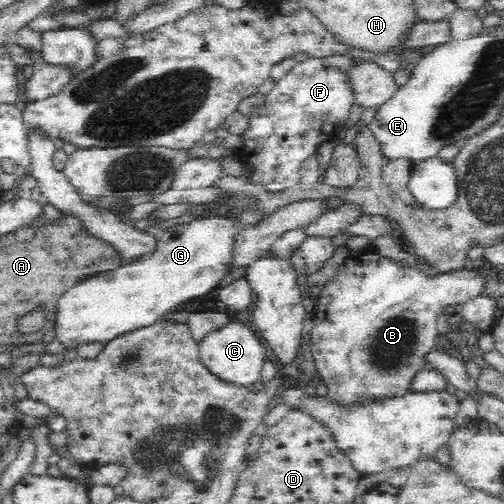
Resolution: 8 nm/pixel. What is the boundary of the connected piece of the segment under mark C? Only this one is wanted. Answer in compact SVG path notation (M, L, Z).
M229 321L226 326L210 332L199 343L200 359L210 372L225 382L250 388L254 386L254 383L262 380L262 367L270 355L268 349L264 348L260 341L259 335L250 323Z

